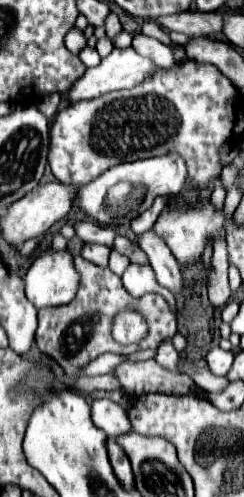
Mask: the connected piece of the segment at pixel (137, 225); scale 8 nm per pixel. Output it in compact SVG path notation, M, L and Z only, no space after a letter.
M156 198L156 202L154 202L154 204L144 212L144 214L140 214L138 218L134 218L134 220L130 222L132 232L134 232L136 236L138 236L138 234L148 232L148 230L154 226L156 218L160 216L162 208L164 208L164 206L168 206L168 200L170 200L170 198Z

